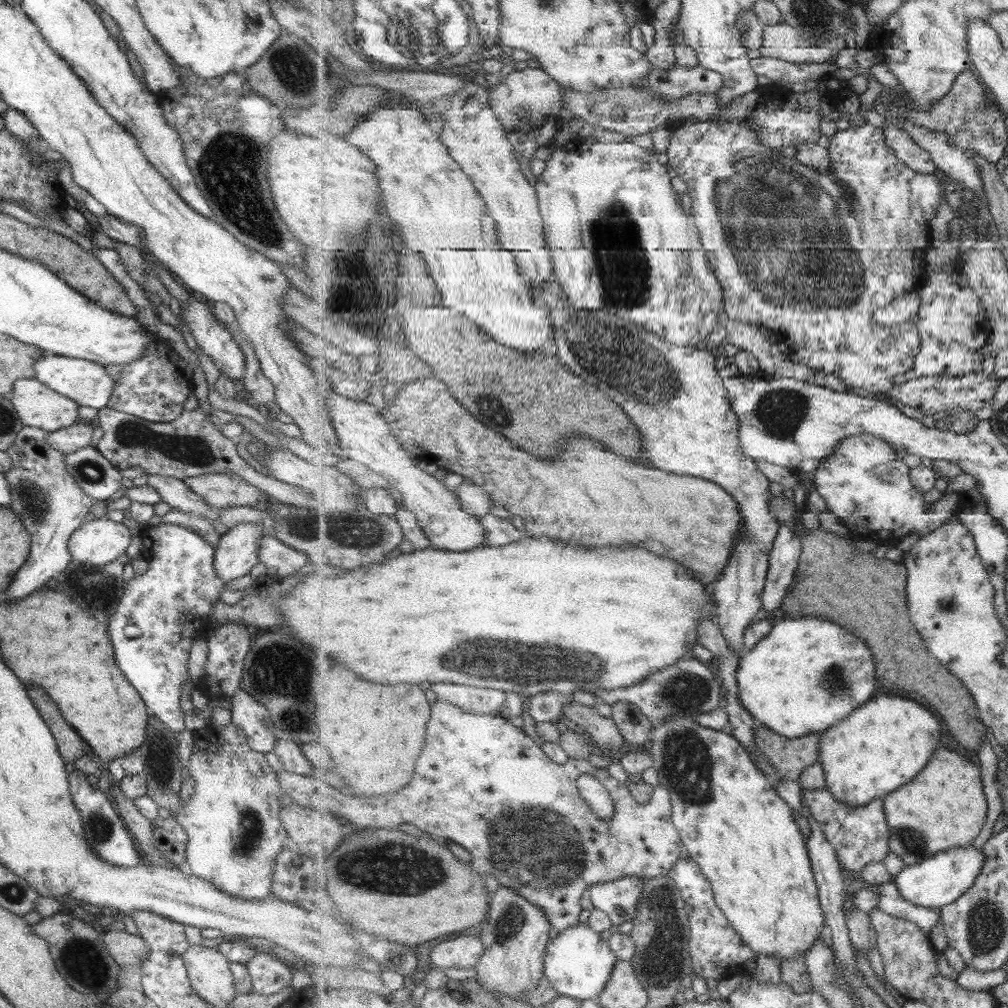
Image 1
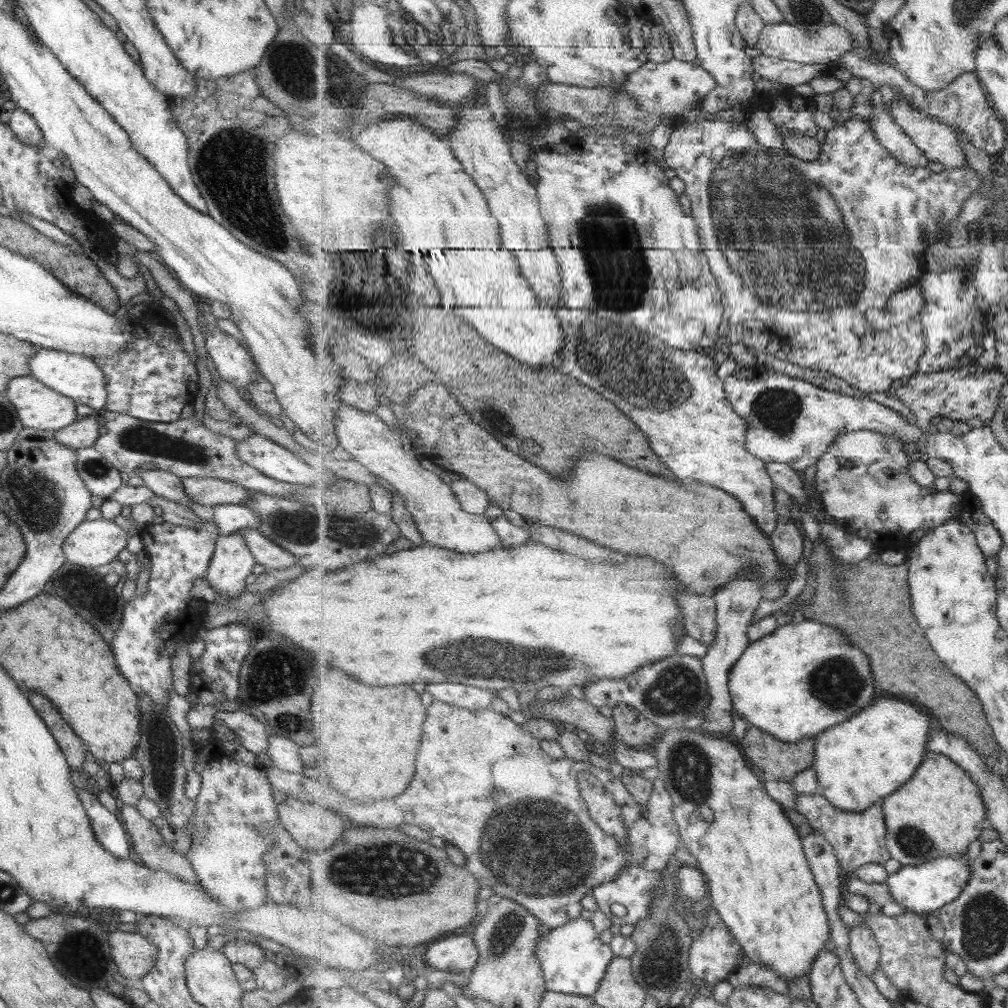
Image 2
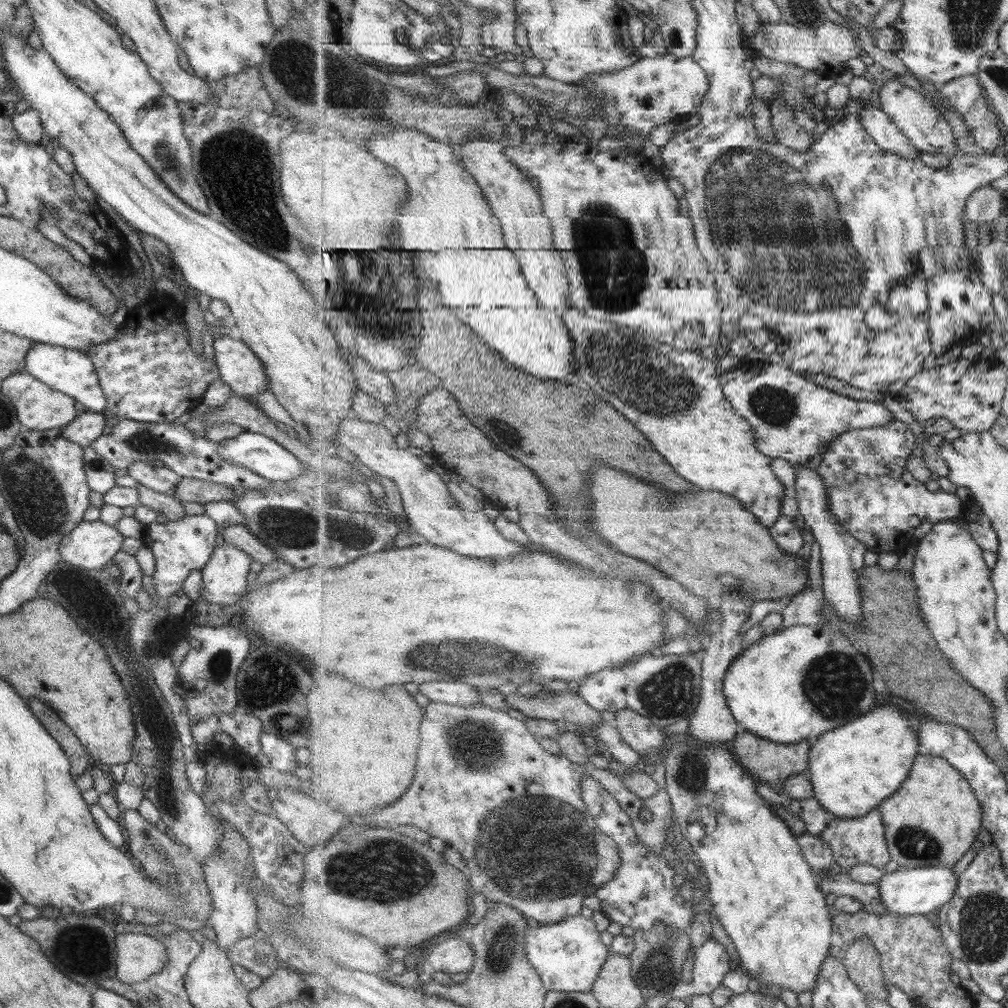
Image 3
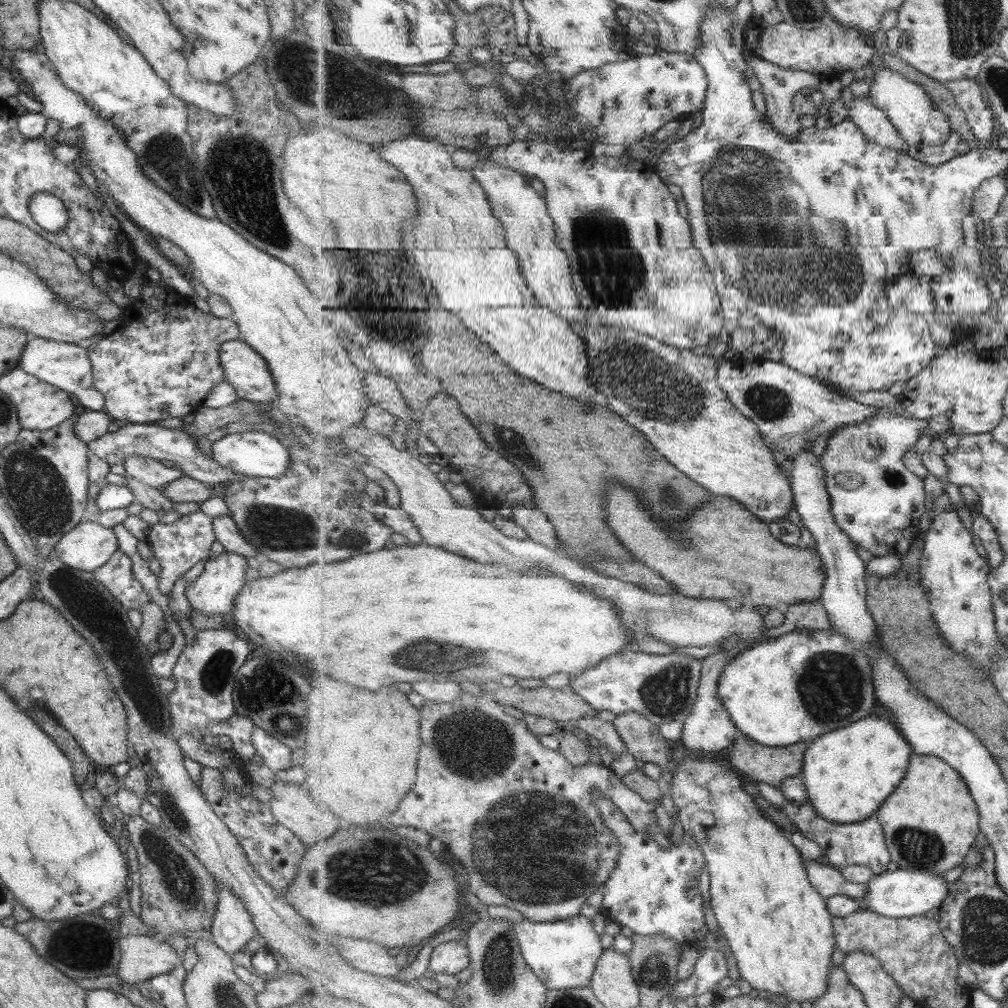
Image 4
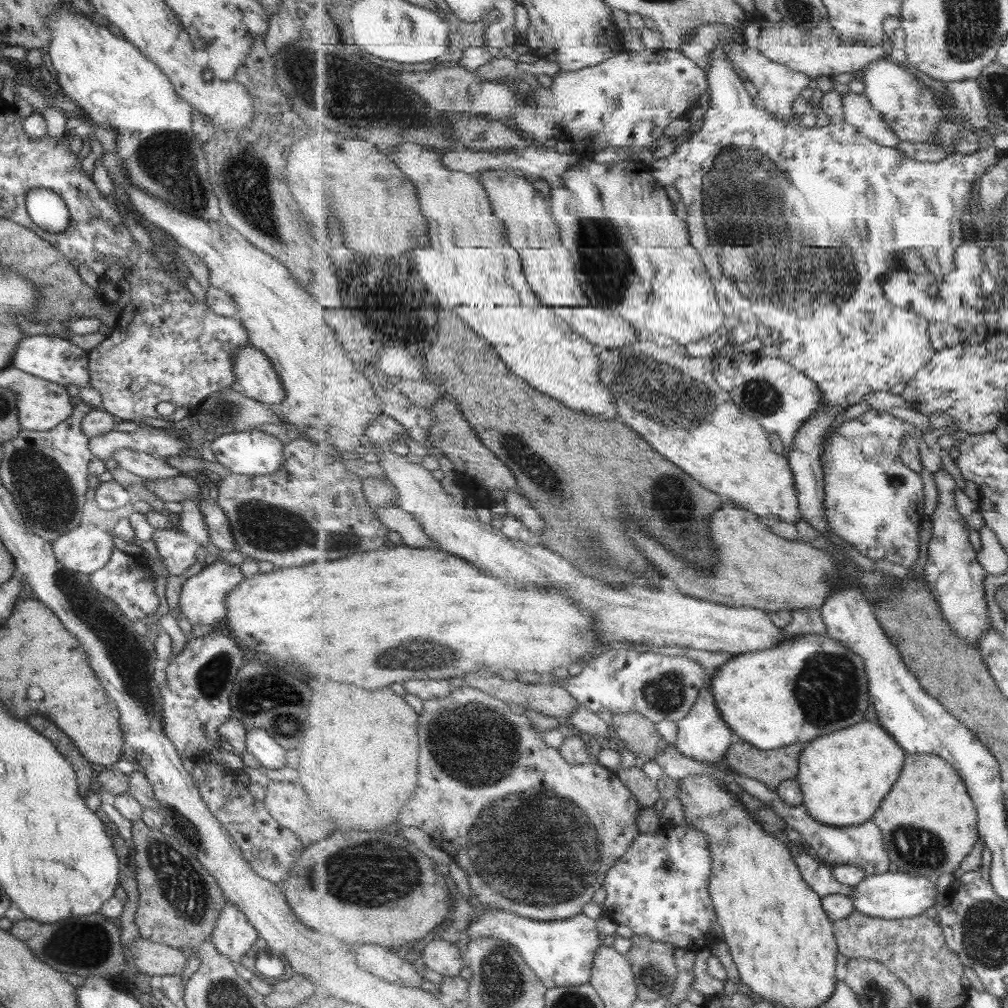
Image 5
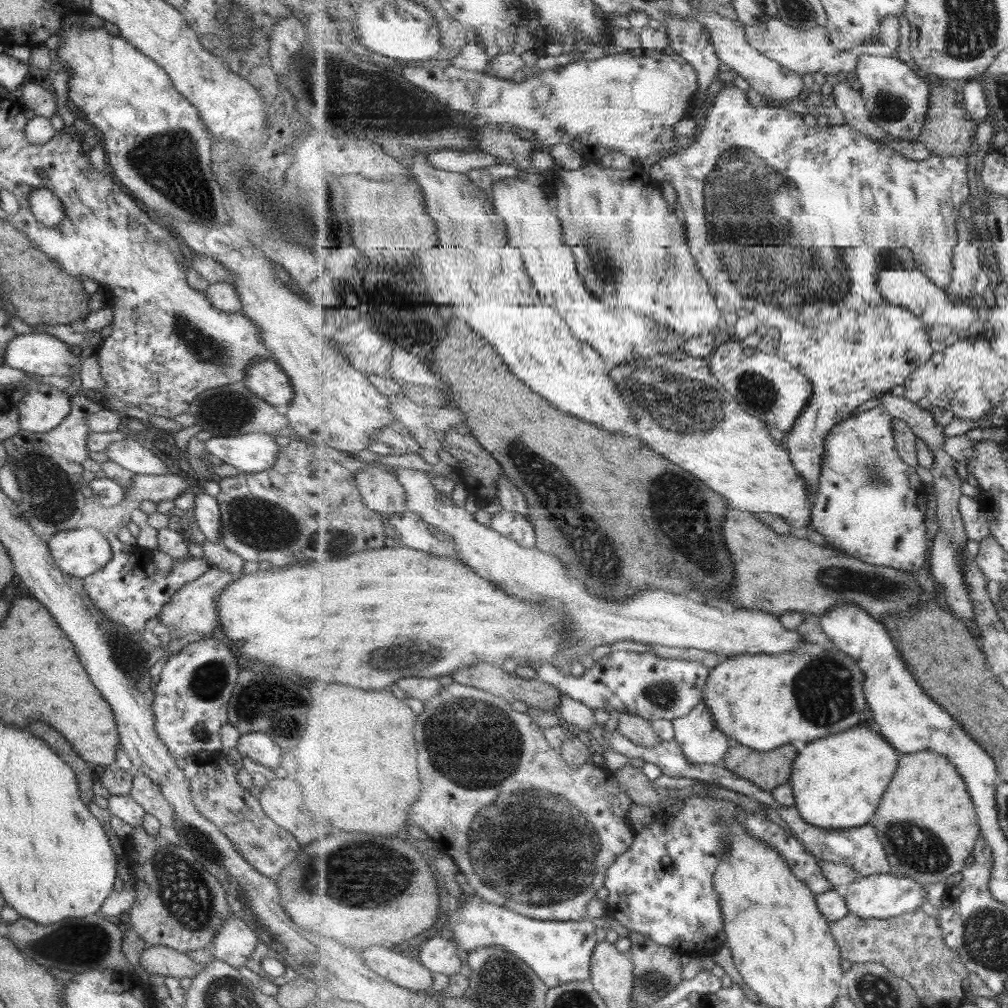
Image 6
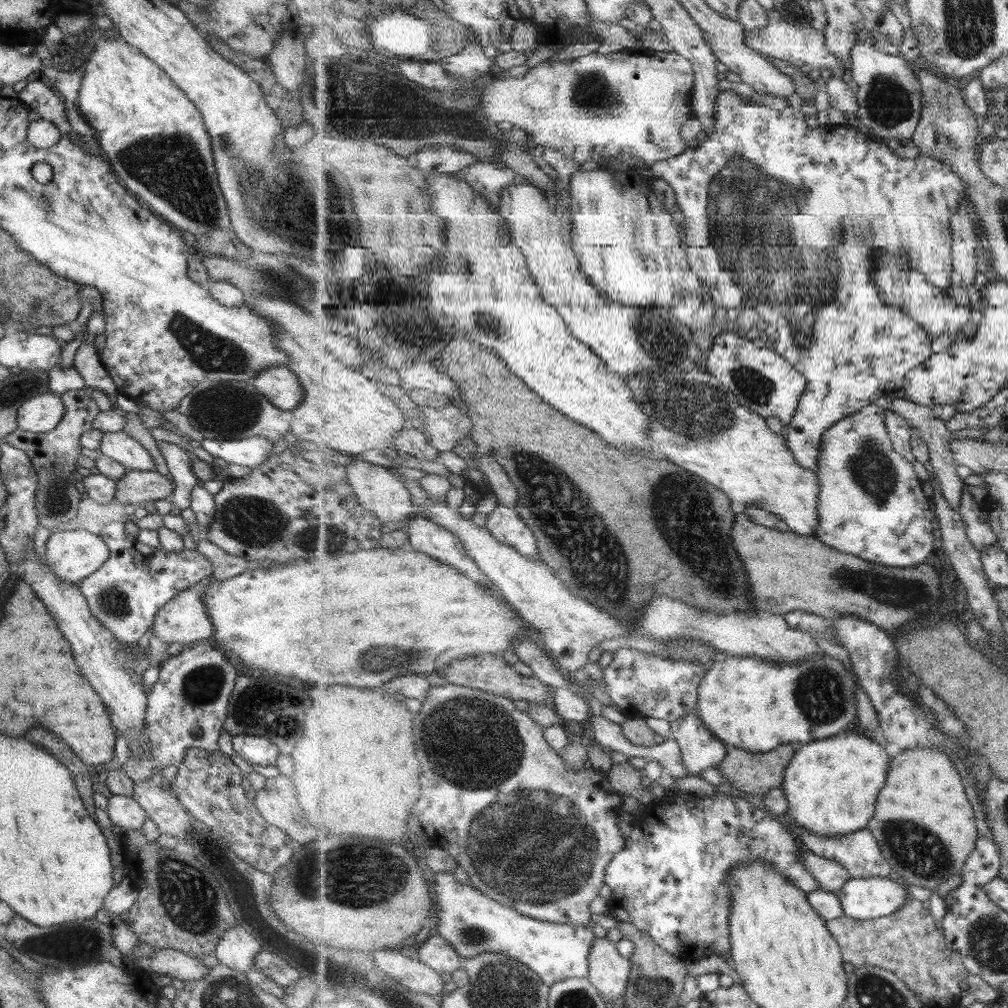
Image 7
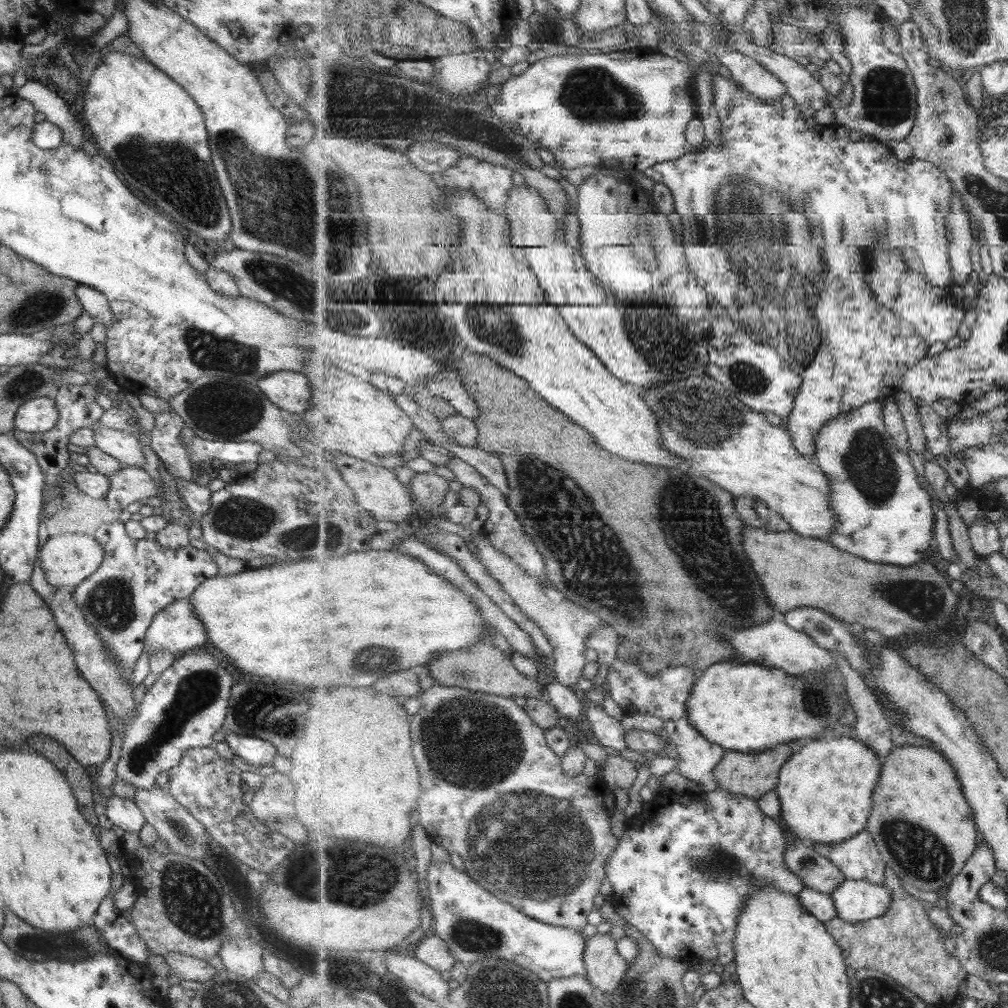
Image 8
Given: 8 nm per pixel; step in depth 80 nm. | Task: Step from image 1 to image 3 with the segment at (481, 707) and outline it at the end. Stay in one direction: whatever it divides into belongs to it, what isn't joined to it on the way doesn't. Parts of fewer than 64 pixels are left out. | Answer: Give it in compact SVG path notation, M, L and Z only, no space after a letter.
M424 682L422 685L418 685L418 690L433 702L443 702L464 707L480 703L475 686L464 682Z

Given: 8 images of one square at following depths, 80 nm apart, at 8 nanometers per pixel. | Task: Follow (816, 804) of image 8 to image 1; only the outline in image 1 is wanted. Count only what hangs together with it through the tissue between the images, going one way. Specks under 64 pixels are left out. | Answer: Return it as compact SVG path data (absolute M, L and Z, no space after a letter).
M885 694L875 696L821 735L819 762L822 763L826 774L825 790L833 793L837 801L851 806L865 806L877 798L884 800L890 793L898 790L899 786L913 781L927 766L935 748L943 740L941 719L928 707L911 698Z

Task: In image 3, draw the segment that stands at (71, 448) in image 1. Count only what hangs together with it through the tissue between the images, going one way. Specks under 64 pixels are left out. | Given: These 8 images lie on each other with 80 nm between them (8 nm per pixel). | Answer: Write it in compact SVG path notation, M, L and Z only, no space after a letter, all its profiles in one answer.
M82 411L62 427L62 437L69 439L79 446L89 446L109 423L109 417L105 413Z

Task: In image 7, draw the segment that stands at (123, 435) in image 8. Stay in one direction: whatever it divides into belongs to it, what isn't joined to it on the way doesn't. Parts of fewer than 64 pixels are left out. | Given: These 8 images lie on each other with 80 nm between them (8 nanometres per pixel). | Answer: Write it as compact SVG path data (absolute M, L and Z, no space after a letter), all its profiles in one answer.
M122 430L102 432L97 451L102 452L127 470L155 470L149 453Z

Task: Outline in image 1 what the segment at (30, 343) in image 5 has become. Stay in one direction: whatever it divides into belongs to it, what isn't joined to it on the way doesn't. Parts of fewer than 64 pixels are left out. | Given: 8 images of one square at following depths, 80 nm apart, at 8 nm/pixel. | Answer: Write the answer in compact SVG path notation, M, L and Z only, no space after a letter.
M43 352L43 356L34 362L32 367L33 377L37 382L76 402L78 406L89 406L95 410L106 406L111 394L112 380L100 364L80 358L69 358Z

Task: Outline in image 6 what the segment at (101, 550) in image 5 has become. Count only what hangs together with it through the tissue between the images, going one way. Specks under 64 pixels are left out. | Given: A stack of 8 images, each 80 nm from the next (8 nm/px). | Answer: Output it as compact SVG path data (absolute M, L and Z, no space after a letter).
M90 527L63 530L46 541L55 566L81 580L110 560L110 547L104 535Z

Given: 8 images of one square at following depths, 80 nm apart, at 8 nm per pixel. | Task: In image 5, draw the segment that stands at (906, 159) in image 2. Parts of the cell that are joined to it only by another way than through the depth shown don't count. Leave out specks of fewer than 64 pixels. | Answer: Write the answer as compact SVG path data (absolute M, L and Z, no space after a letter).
M849 90L842 95L842 109L844 121L857 126L873 142L883 146L897 147L902 141L894 130L891 130L888 122L883 119L883 115L871 105L864 92L857 93Z

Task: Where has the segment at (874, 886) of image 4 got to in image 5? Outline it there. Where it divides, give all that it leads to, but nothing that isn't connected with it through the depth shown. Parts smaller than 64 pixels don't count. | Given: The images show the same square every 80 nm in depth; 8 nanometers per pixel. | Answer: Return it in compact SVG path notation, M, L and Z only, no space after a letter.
M892 869L885 874L867 875L854 886L852 896L837 893L822 897L823 908L833 922L847 918L855 910L886 919L913 918L941 902L943 902L943 896L939 894L935 881Z

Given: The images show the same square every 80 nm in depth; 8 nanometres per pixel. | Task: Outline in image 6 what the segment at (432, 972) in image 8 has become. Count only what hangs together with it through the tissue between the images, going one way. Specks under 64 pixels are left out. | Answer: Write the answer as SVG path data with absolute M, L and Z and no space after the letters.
M371 946L369 950L360 950L360 952L366 960L366 963L375 970L377 974L383 975L394 983L398 983L399 986L419 992L432 990L433 974L431 974L431 971L425 967L421 961L415 960L415 956L405 955L399 952L399 950L392 951L386 946Z

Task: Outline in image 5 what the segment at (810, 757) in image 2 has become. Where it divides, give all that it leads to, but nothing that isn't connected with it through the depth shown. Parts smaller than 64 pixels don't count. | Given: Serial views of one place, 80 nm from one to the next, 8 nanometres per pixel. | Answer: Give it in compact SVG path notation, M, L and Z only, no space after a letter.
M736 739L726 752L726 763L734 772L777 789L783 781L798 776L802 750L801 743L782 746L781 749L761 750Z

